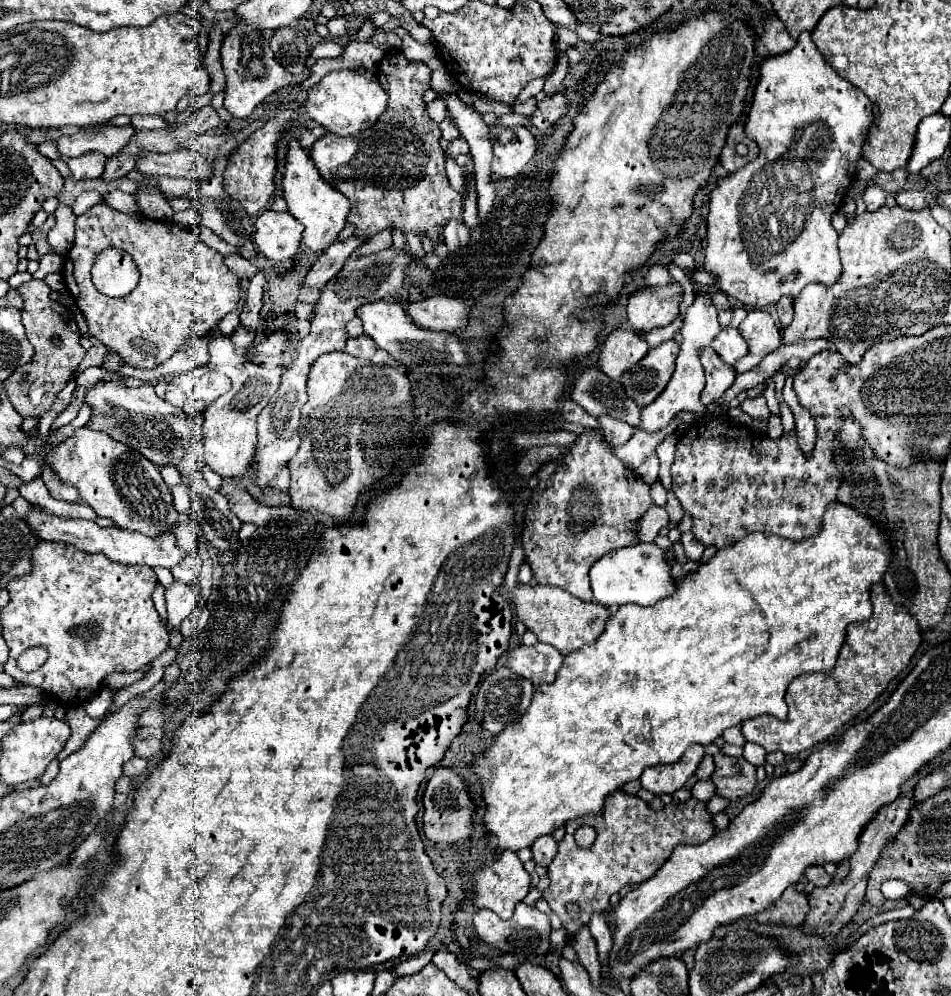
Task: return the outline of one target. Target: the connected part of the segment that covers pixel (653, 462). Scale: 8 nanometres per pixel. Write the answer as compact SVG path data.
M654 453L636 470L636 473L645 483L655 483L658 479L659 465L659 459Z

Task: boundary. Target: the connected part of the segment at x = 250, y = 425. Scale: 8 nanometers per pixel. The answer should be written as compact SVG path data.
M216 335L208 343L210 351L210 369L220 371L230 377L232 389L218 397L204 411L204 453L208 467L222 477L238 477L242 475L254 461L256 447L256 417L264 409L264 403L276 393L280 387L280 379L284 369L264 369L244 357L240 357L226 335Z

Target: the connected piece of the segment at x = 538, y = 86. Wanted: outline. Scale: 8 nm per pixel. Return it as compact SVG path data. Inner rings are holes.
M534 79L534 81L530 81L524 89L522 89L522 93L518 95L518 103L524 103L526 99L530 99L530 97L534 97L536 93L540 93L542 91L542 87L544 87L544 79Z

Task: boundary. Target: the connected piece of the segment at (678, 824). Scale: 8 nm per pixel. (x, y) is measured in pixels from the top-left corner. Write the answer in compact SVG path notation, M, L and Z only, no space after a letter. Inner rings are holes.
M622 789L614 791L604 801L604 815L582 815L566 823L566 835L558 843L558 855L548 865L550 887L544 891L544 899L568 929L568 935L574 935L582 925L588 925L594 911L606 911L610 905L608 899L624 885L638 885L650 879L672 855L676 845L704 843L712 835L712 815L706 811L706 803L694 797L686 803L670 803L662 811L654 811L640 797L628 795ZM580 825L592 825L598 833L590 849L582 849L574 841L574 831ZM568 903L580 907L578 917L568 915Z

